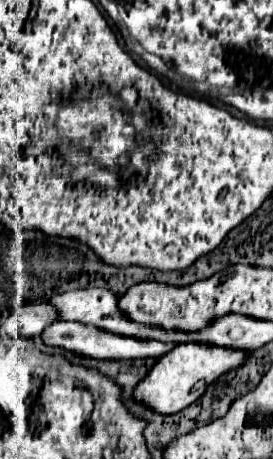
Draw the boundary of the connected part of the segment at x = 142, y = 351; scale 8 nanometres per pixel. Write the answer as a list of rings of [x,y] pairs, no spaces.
[[[55,322],[43,330],[43,344],[53,346],[53,348],[63,348],[71,354],[83,356],[83,358],[93,358],[93,360],[133,360],[133,358],[159,358],[167,354],[175,344],[163,344],[155,340],[135,340],[135,338],[125,338],[109,332],[101,332],[97,328],[79,324],[79,322]]]

